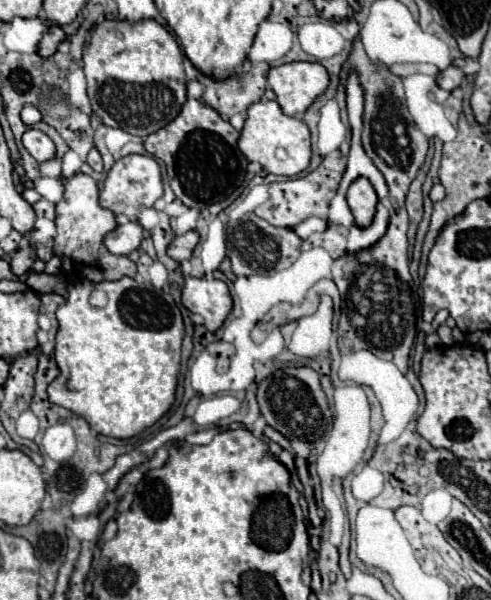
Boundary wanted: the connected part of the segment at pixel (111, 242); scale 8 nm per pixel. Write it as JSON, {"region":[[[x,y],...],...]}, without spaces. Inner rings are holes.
{"region":[[[128,222],[124,226],[118,226],[114,232],[110,232],[104,238],[104,244],[112,254],[128,256],[132,250],[140,248],[142,238],[144,238],[144,228],[138,222]]]}

